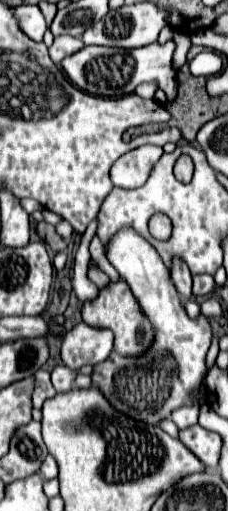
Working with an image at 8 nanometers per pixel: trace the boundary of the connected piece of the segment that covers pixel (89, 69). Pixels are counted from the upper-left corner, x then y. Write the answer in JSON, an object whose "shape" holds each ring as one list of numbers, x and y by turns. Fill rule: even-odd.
{"shape":[[166,41,164,45,150,43,146,47,138,49,118,49,118,47,84,47,78,53,66,57,62,61,62,67,70,81,98,97,122,97,132,93,140,83,144,81,158,81,160,89,166,91,168,99,172,101,176,97,176,71,172,69,172,53,174,53,174,41]]}

